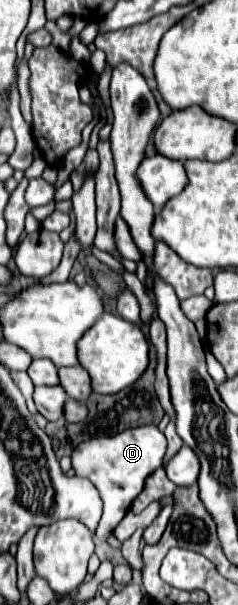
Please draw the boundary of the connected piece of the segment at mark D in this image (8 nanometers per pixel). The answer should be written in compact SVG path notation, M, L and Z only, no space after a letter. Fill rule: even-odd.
M157 425L135 427L135 429L129 429L129 431L111 435L111 437L95 437L95 439L79 443L73 449L71 459L73 459L75 475L87 477L101 491L103 517L95 531L95 535L99 539L107 539L107 535L111 535L111 531L117 527L117 523L131 509L133 499L137 499L137 495L143 491L145 479L157 467L161 467L165 449L167 449L167 439L157 429Z

